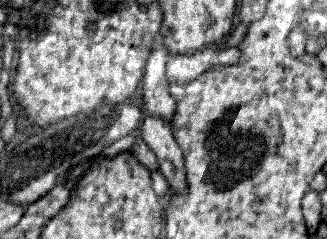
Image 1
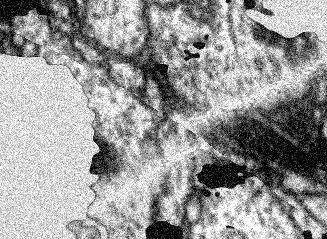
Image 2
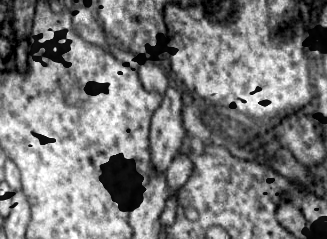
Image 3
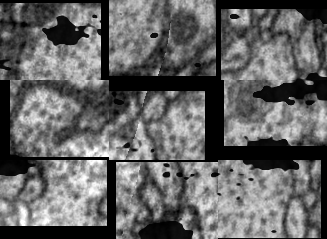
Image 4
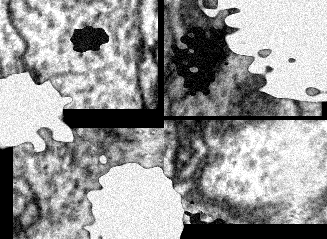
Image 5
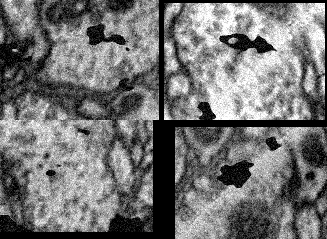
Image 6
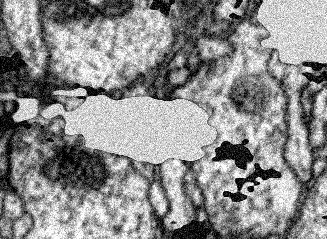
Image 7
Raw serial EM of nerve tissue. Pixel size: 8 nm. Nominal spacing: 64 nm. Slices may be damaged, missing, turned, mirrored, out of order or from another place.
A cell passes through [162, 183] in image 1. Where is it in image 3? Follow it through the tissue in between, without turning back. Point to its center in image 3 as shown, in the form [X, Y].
[169, 214]

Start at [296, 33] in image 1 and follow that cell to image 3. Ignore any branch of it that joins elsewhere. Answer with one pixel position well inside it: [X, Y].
[21, 52]

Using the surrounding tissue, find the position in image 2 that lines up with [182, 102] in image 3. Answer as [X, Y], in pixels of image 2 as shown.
[161, 99]

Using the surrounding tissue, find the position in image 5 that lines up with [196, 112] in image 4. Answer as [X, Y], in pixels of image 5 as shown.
[219, 92]

